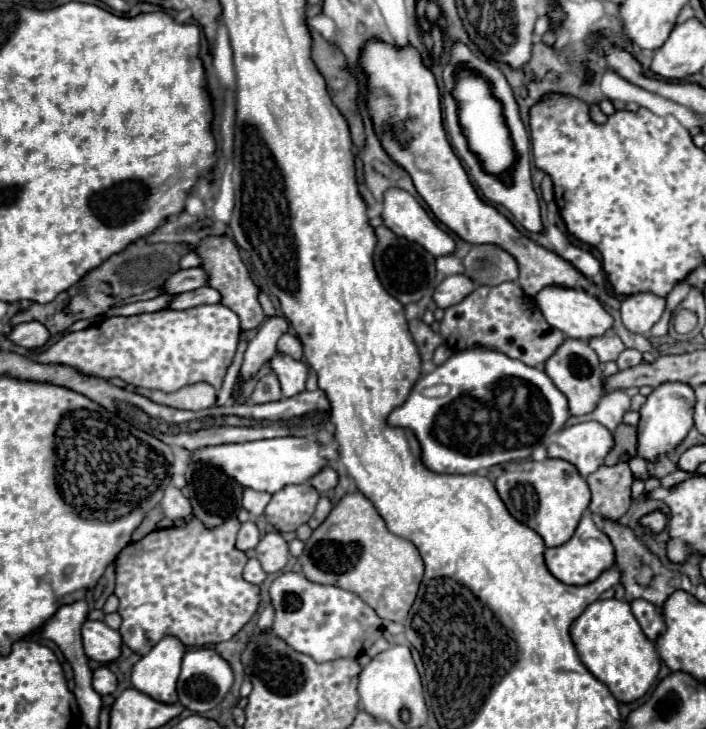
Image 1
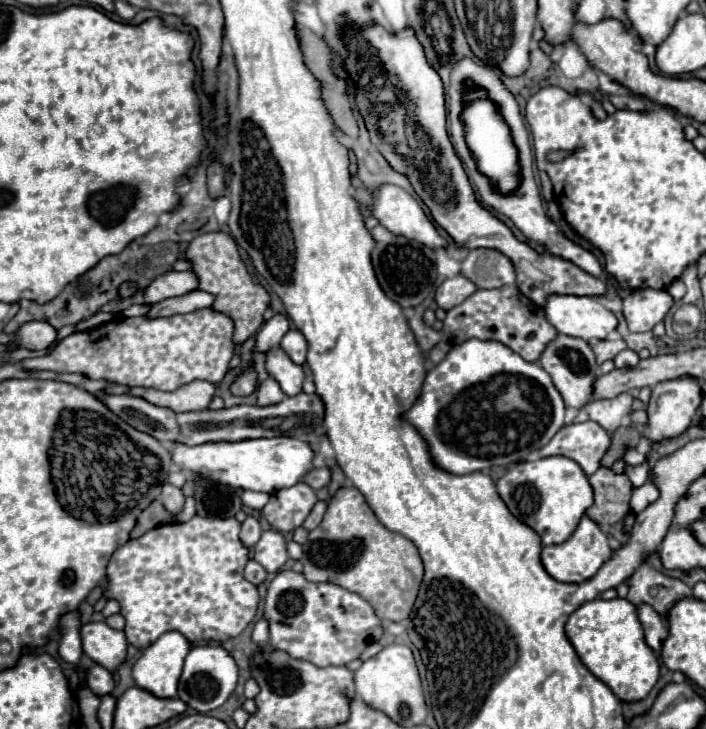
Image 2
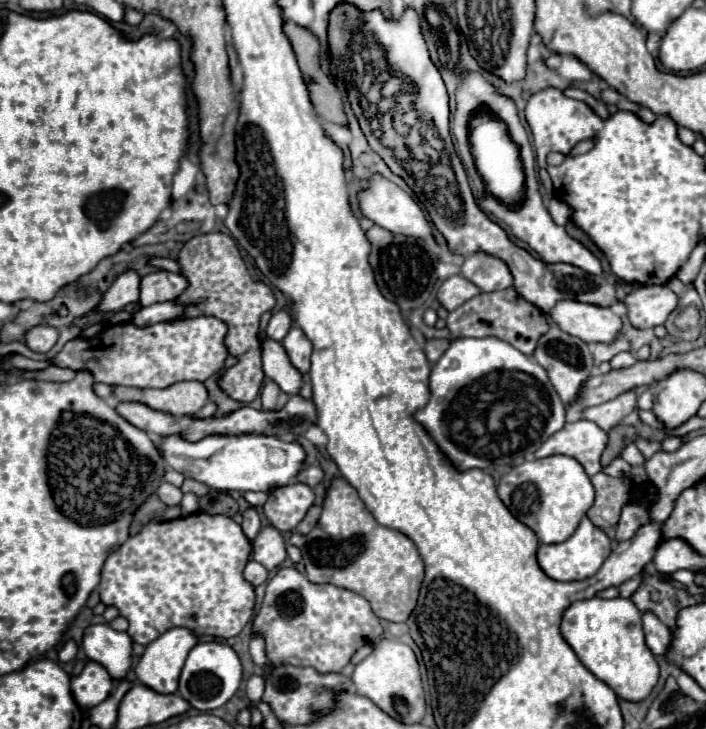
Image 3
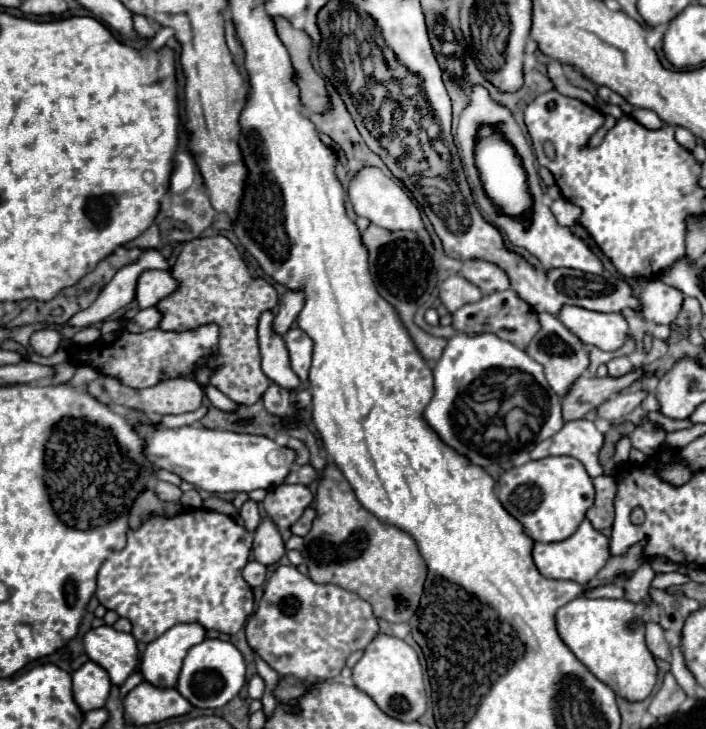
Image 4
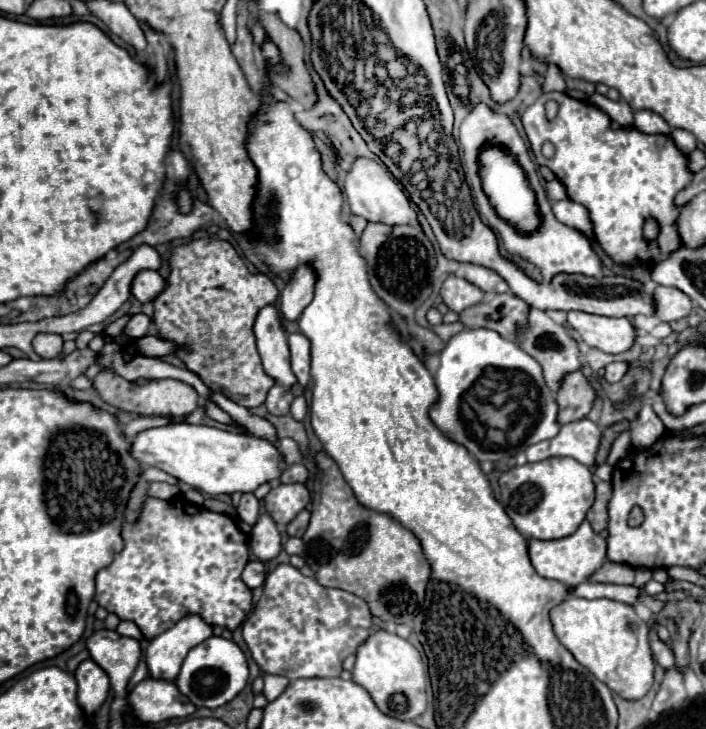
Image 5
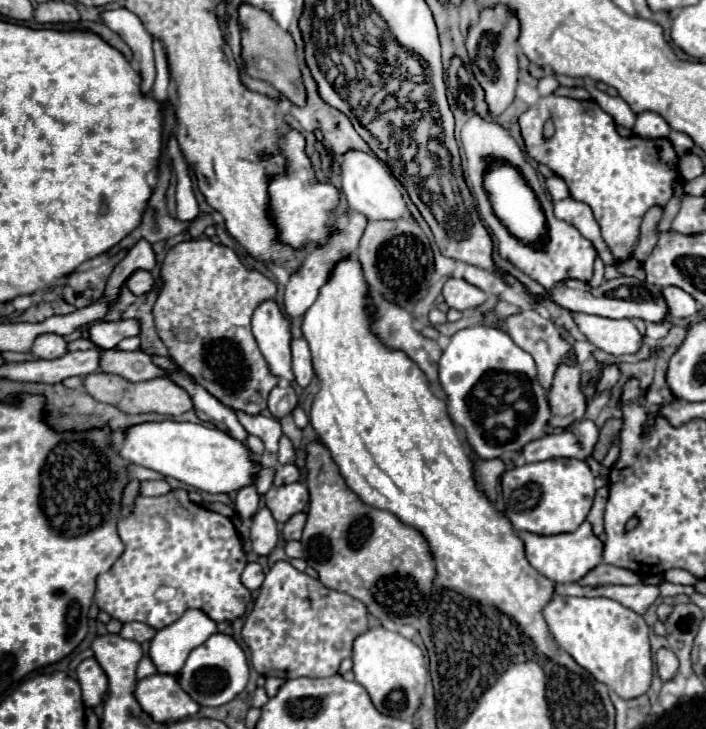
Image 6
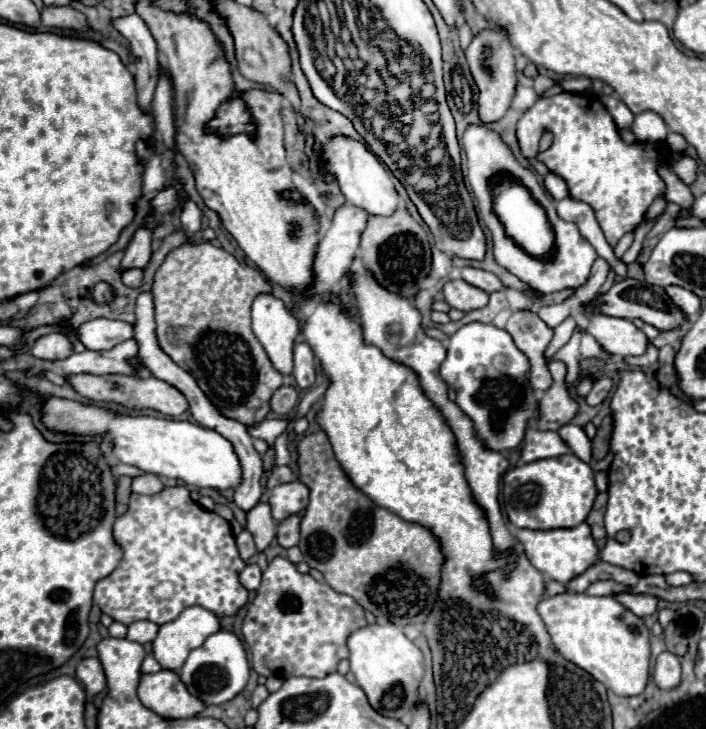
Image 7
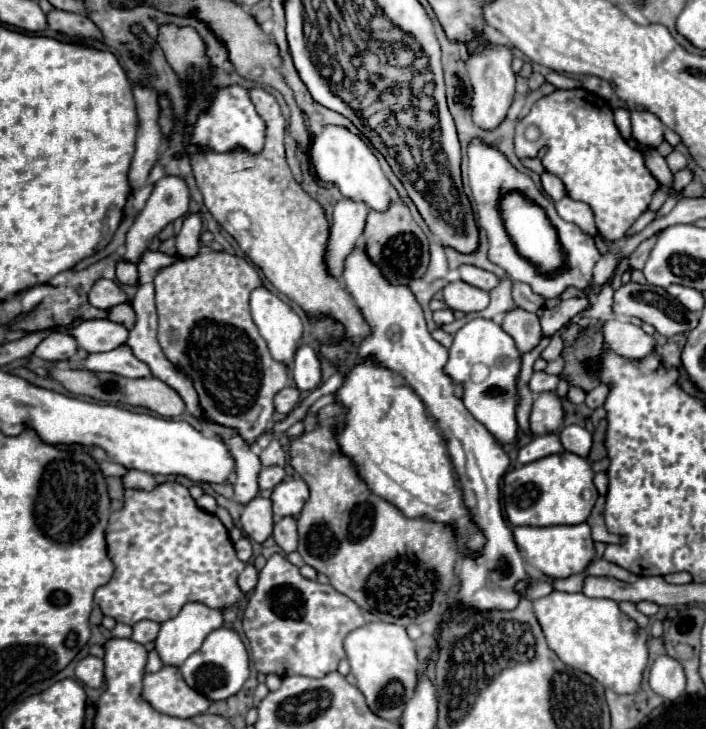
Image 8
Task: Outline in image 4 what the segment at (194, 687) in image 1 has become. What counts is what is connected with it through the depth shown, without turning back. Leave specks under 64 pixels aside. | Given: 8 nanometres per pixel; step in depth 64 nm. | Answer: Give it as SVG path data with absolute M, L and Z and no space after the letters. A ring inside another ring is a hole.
M206 638L204 642L190 648L180 670L176 690L196 708L220 708L230 702L246 684L246 662L242 652L226 640Z

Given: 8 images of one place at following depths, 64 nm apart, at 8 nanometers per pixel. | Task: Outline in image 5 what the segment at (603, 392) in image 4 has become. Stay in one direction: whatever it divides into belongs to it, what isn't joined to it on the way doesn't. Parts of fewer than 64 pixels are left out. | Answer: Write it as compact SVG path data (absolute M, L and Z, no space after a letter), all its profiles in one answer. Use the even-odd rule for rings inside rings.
M582 370L566 374L560 380L560 390L556 392L558 424L568 424L586 418L594 400L596 400L596 390L588 384Z

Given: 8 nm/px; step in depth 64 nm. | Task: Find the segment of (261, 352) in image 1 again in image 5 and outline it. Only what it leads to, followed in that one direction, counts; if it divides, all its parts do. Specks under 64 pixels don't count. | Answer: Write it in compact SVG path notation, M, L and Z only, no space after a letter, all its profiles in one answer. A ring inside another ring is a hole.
M302 264L294 270L294 274L290 276L290 280L282 292L280 310L282 310L284 318L298 320L302 316L304 308L314 298L316 280L318 280L318 274L310 264Z

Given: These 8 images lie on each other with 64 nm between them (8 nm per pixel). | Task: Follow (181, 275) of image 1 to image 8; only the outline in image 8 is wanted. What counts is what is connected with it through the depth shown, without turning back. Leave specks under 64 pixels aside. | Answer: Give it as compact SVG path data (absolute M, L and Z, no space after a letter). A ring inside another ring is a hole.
M118 260L116 264L116 278L120 284L136 284L138 280L138 272L136 272L136 264L128 262L128 260Z

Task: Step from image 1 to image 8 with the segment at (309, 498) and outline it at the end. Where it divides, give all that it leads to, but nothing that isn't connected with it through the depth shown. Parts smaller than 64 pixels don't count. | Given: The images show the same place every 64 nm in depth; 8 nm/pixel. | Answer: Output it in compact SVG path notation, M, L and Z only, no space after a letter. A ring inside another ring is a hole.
M288 478L272 490L274 514L278 518L298 516L306 500L308 500L308 486L300 478Z

